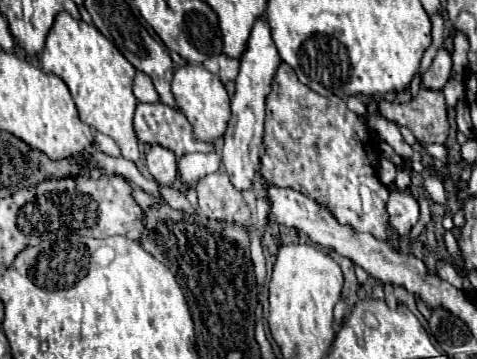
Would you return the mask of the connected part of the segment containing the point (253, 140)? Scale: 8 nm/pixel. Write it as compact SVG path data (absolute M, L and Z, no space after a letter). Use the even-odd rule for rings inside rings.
M259 19L251 31L247 41L247 49L241 57L241 71L237 75L237 91L231 97L231 119L225 131L225 145L223 145L223 165L229 173L231 185L237 191L245 191L253 187L253 177L259 173L261 167L261 147L263 147L263 117L265 117L265 97L271 91L271 83L281 59L277 47L271 39L269 25L265 19Z

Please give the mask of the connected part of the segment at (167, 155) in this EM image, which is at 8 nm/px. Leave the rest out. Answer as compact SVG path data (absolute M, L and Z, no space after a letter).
M153 145L149 149L147 169L161 187L171 187L177 181L177 175L179 175L175 155L169 149L161 147L161 145Z

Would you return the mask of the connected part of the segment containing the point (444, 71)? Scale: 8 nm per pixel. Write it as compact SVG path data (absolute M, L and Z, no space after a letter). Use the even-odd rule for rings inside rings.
M445 47L437 49L437 55L431 63L431 67L423 73L423 85L427 89L443 89L445 83L449 81L449 73L451 73L451 55Z

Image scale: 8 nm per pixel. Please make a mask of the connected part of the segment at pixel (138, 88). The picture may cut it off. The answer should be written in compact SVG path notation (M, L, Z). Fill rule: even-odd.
M141 71L135 75L133 95L135 95L137 101L141 101L141 103L157 103L157 101L159 101L159 95L157 95L157 91L155 91L149 75L145 75L145 73L141 73Z

